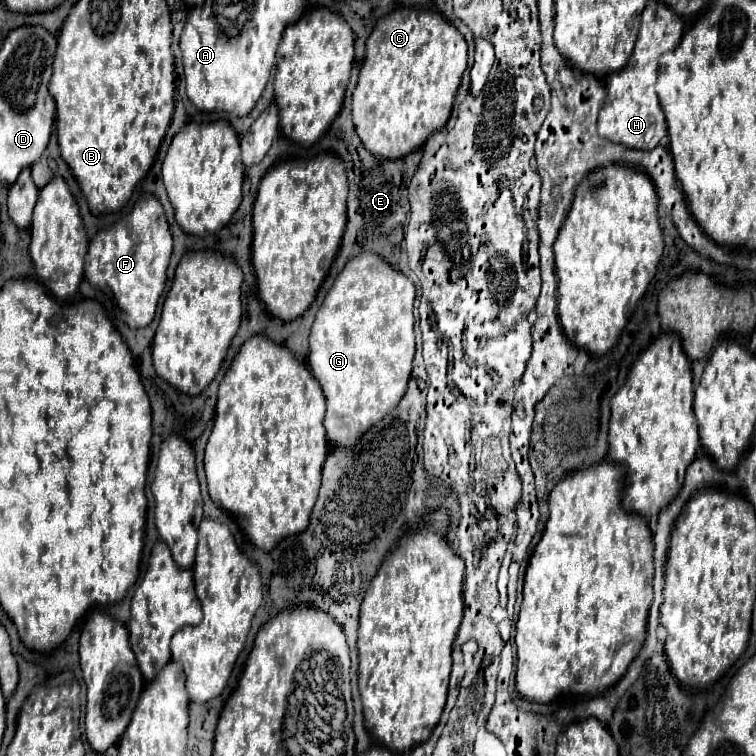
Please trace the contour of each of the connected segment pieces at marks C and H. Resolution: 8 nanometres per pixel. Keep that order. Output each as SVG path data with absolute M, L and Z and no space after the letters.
M399 6L399 10L381 18L367 40L367 54L353 92L353 122L363 146L373 156L387 160L397 160L419 150L431 134L439 132L447 124L465 68L467 42L439 12Z
M649 2L643 10L635 50L625 70L607 76L607 100L599 112L599 136L633 150L653 150L668 136L667 123L661 108L655 84L661 56L679 46L685 32L683 20L665 4Z

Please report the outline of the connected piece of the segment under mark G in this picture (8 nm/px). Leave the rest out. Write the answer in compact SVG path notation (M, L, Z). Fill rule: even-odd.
M363 252L359 254L357 258L349 260L343 268L343 272L337 276L333 288L327 292L325 296L325 302L323 306L319 308L317 316L315 316L315 322L311 326L311 336L309 336L309 356L307 356L307 366L313 374L313 378L319 382L323 394L325 394L325 400L327 400L327 412L325 412L325 420L323 420L323 426L327 430L327 440L333 448L353 448L357 446L357 442L363 438L365 432L369 432L369 428L373 428L377 422L381 422L389 412L393 412L397 408L397 404L401 402L405 390L407 390L407 382L409 382L409 376L411 376L411 362L413 362L413 354L415 354L415 334L413 334L413 298L415 298L415 286L413 282L401 274L399 270L391 268L385 260L381 260L377 254L373 252Z

